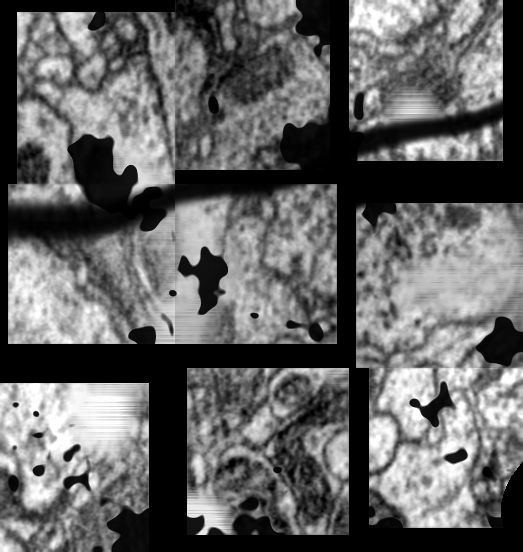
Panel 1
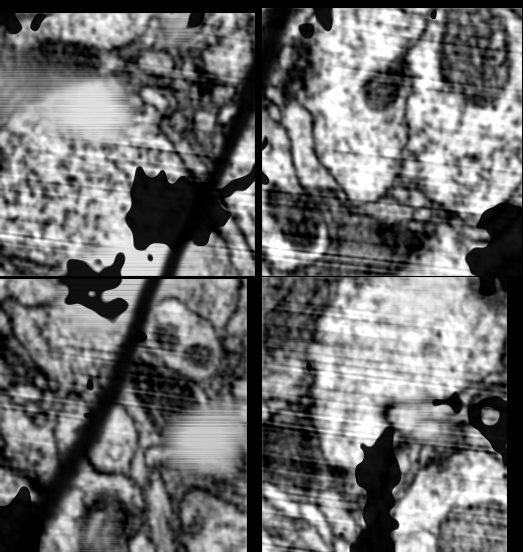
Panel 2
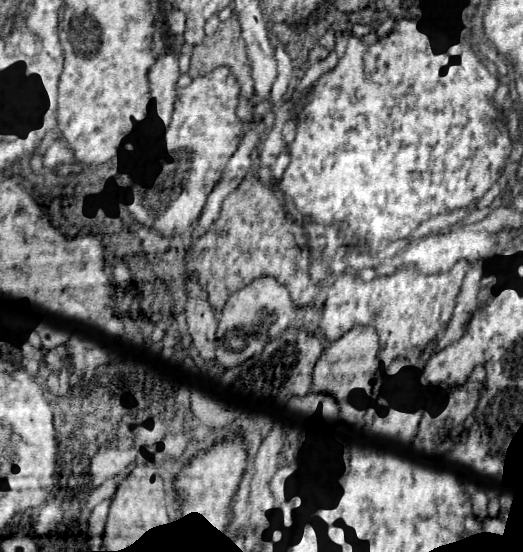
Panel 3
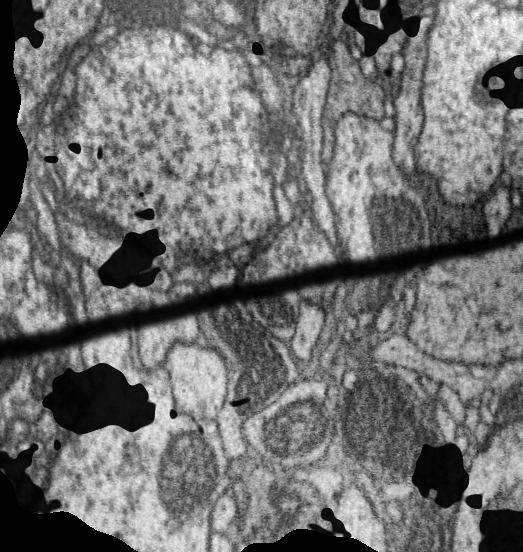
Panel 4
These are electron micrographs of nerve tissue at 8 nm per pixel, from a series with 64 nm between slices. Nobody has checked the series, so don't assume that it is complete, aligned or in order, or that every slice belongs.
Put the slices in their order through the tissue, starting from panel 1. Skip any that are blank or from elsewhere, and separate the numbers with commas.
1, 4, 3, 2

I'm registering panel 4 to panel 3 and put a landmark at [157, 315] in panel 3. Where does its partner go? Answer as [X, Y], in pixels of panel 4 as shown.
[361, 300]

